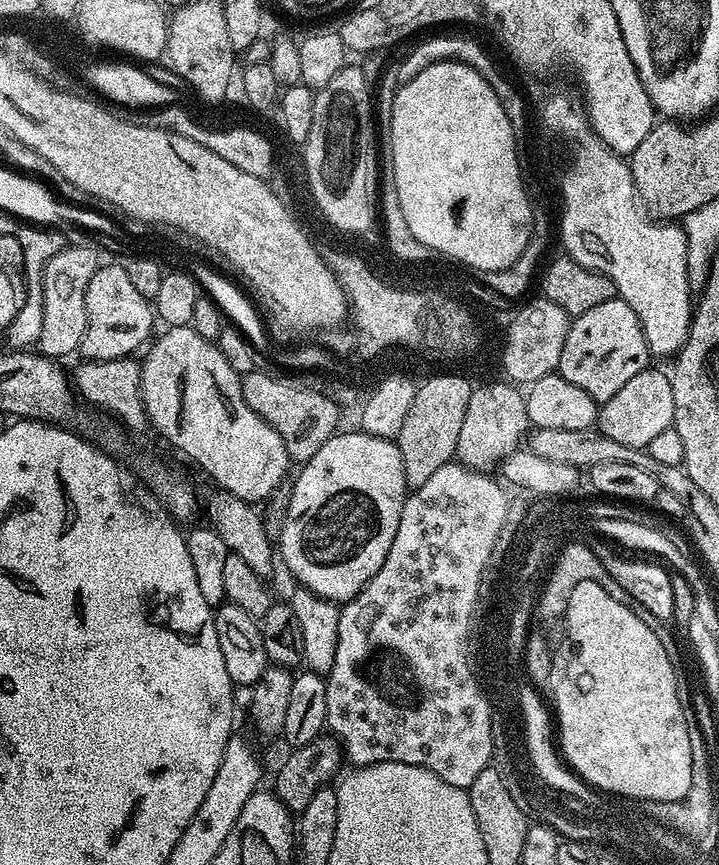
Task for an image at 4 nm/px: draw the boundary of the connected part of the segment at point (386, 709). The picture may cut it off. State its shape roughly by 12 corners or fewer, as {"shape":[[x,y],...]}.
{"shape":[[442,466],[340,608],[349,765],[468,789],[488,755],[464,626],[509,501]]}

